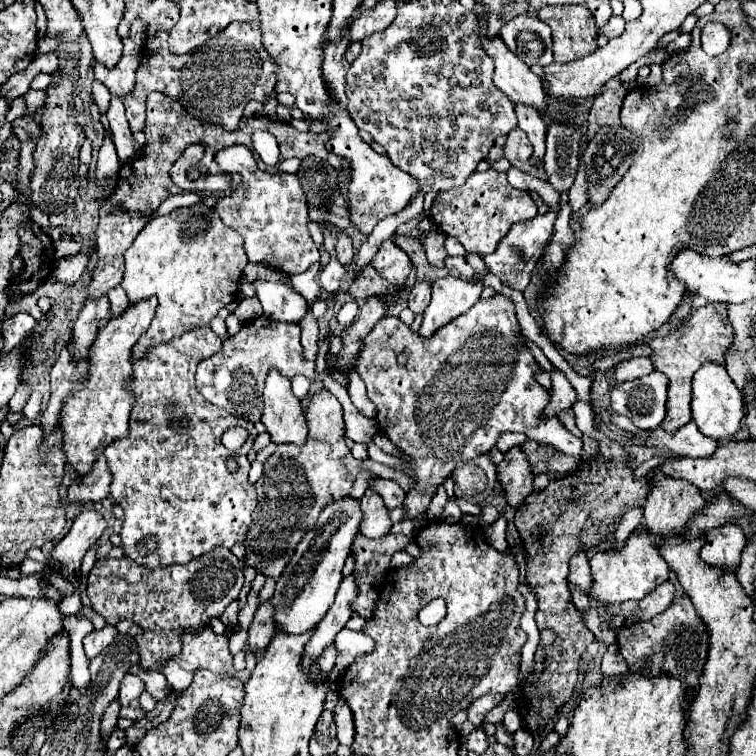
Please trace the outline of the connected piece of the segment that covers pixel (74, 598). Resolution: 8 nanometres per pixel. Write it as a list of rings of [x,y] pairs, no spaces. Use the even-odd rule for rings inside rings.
[[[75,588],[74,593],[69,597],[65,597],[59,604],[59,610],[63,615],[77,613],[82,608],[79,588]]]

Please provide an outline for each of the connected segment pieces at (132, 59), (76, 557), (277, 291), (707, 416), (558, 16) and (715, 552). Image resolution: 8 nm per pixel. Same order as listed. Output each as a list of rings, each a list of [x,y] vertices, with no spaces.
[[[123,40],[125,48],[123,48],[123,56],[121,60],[117,62],[115,68],[105,68],[101,64],[95,64],[95,80],[101,82],[103,86],[109,88],[109,92],[113,96],[127,96],[133,92],[133,84],[135,84],[135,72],[137,72],[137,66],[141,62],[141,48],[131,40]]]
[[[91,510],[81,512],[73,520],[71,532],[51,552],[53,560],[59,562],[59,568],[55,570],[59,570],[63,578],[79,572],[85,552],[91,548],[91,544],[95,544],[101,538],[103,532],[105,532],[105,520],[101,514]]]
[[[265,280],[255,282],[255,288],[265,318],[277,322],[289,322],[289,324],[299,324],[305,318],[307,300],[293,288],[277,282],[265,282]]]
[[[705,362],[705,366],[701,366],[695,372],[691,410],[693,410],[693,420],[697,422],[699,430],[705,436],[717,442],[729,442],[735,438],[735,432],[741,428],[741,420],[743,420],[743,398],[721,364]]]
[[[583,4],[545,6],[537,16],[553,30],[555,62],[575,62],[597,50],[597,24]]]
[[[729,524],[719,530],[711,530],[705,540],[707,542],[703,544],[699,552],[701,560],[709,566],[717,566],[717,568],[735,572],[741,562],[741,550],[747,542],[741,528],[735,524]]]

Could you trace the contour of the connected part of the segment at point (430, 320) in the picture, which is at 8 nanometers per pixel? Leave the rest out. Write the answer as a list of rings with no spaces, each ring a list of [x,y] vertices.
[[[447,276],[433,282],[433,298],[427,310],[423,312],[419,334],[423,338],[429,338],[453,318],[465,314],[479,300],[481,290],[483,278],[477,278],[475,282],[465,282],[461,278]]]

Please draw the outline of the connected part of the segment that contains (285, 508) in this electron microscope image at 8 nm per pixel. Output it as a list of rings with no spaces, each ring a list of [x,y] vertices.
[[[325,388],[311,396],[307,406],[307,422],[309,434],[305,446],[277,446],[271,458],[265,462],[263,476],[257,482],[257,510],[253,510],[253,526],[243,540],[245,560],[243,564],[255,568],[257,574],[265,578],[279,578],[297,542],[305,538],[321,510],[333,502],[333,498],[345,498],[353,486],[353,480],[361,470],[371,470],[371,473],[383,479],[394,480],[405,492],[413,484],[413,480],[404,471],[386,466],[373,460],[359,462],[351,456],[351,450],[345,444],[345,424],[343,424],[343,408],[339,400]]]

